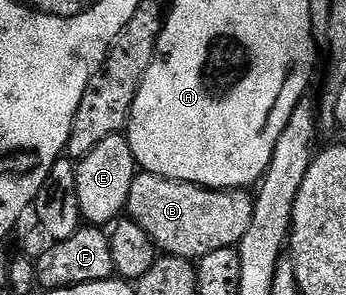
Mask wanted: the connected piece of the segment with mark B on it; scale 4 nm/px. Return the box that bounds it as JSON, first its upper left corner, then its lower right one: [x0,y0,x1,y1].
[126,172,254,260]

